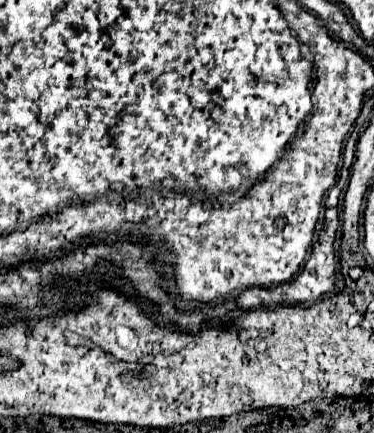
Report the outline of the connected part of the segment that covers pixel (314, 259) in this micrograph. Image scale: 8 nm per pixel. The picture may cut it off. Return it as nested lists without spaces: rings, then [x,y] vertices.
[[[339,179],[337,185],[329,191],[327,195],[327,201],[325,201],[325,221],[323,221],[323,229],[321,229],[321,235],[317,239],[317,243],[313,245],[313,253],[311,257],[307,259],[303,271],[291,279],[289,283],[289,303],[299,303],[299,301],[317,301],[321,295],[325,293],[331,293],[335,289],[335,249],[333,249],[333,239],[335,239],[335,231],[339,227],[339,221],[337,221],[337,215],[339,215],[339,197],[341,197],[341,191],[345,187],[345,179]]]

